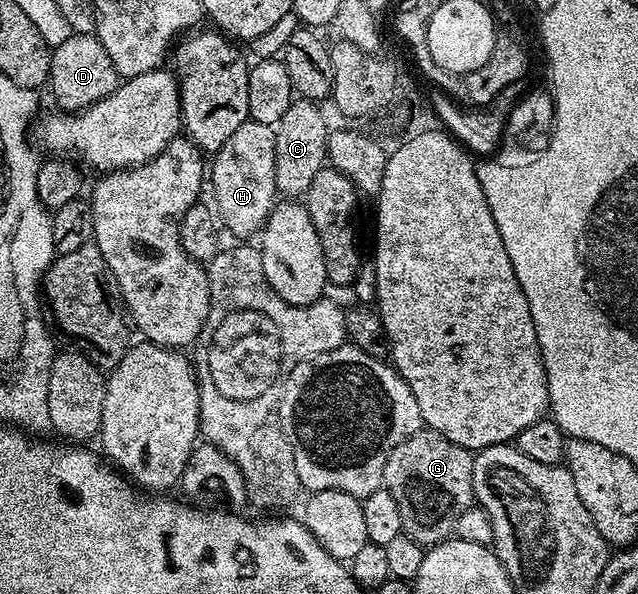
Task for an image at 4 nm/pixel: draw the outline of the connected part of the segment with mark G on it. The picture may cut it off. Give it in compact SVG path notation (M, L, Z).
M422 430L411 434L411 438L399 442L399 446L391 450L385 467L383 487L391 494L391 498L395 498L395 503L399 506L399 515L403 518L404 535L417 540L422 546L439 544L454 535L457 519L475 504L473 457L474 453L470 449L459 446L443 434L432 430Z

